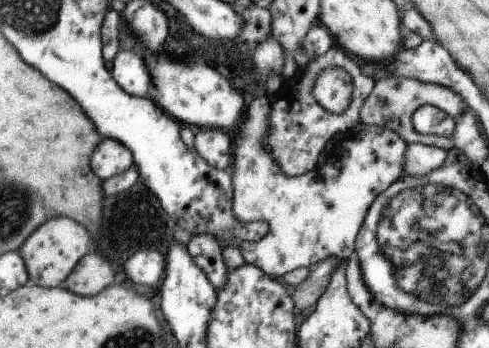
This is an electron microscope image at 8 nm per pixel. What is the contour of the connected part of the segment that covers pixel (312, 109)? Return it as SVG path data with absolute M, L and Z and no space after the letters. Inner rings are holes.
M330 46L322 55L315 57L304 69L296 68L294 74L283 79L282 86L275 94L267 97L271 103L271 131L268 134L268 151L272 153L274 164L280 171L288 177L306 174L307 171L316 167L316 159L320 151L324 149L326 141L336 133L336 131L349 132L354 126L358 125L359 111L366 102L368 94L371 93L374 81L356 65L354 59L346 57L338 46ZM324 69L344 69L352 81L352 95L350 95L349 108L342 111L340 115L330 113L322 109L316 99L312 97L312 85L318 77L320 71Z

